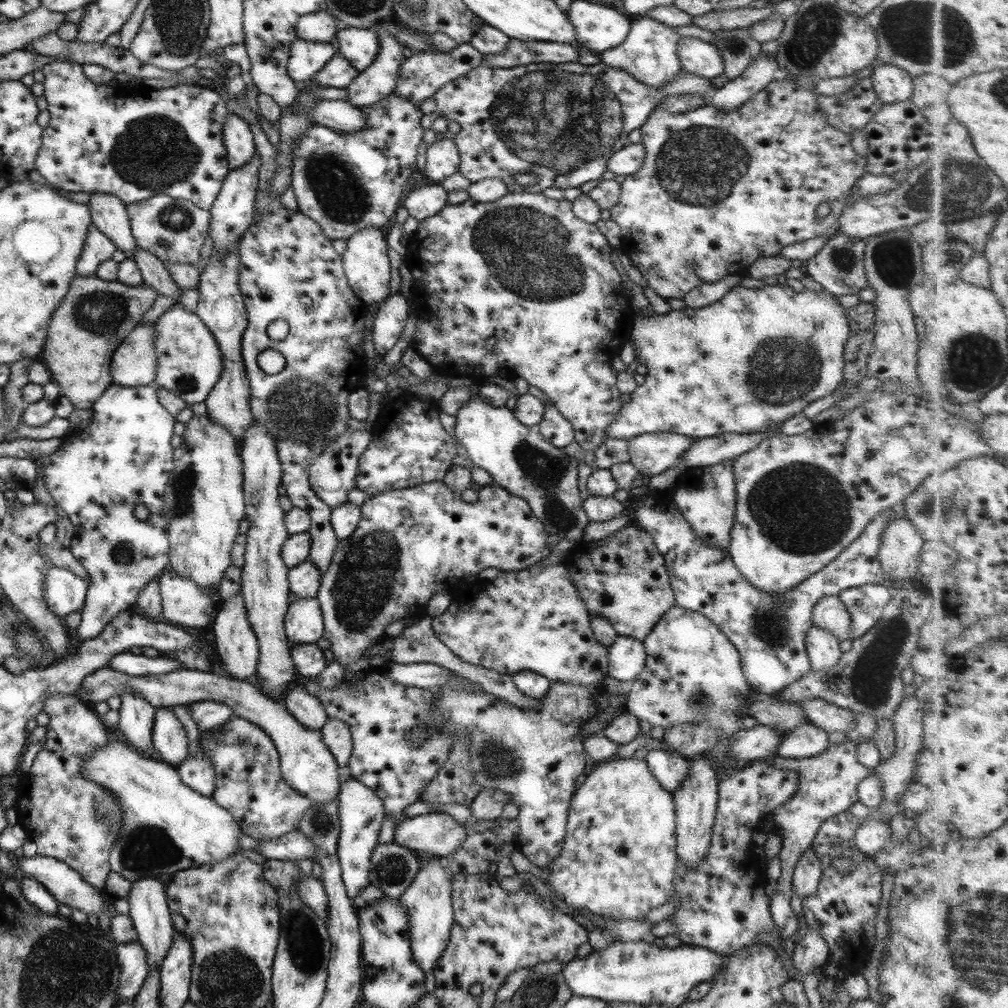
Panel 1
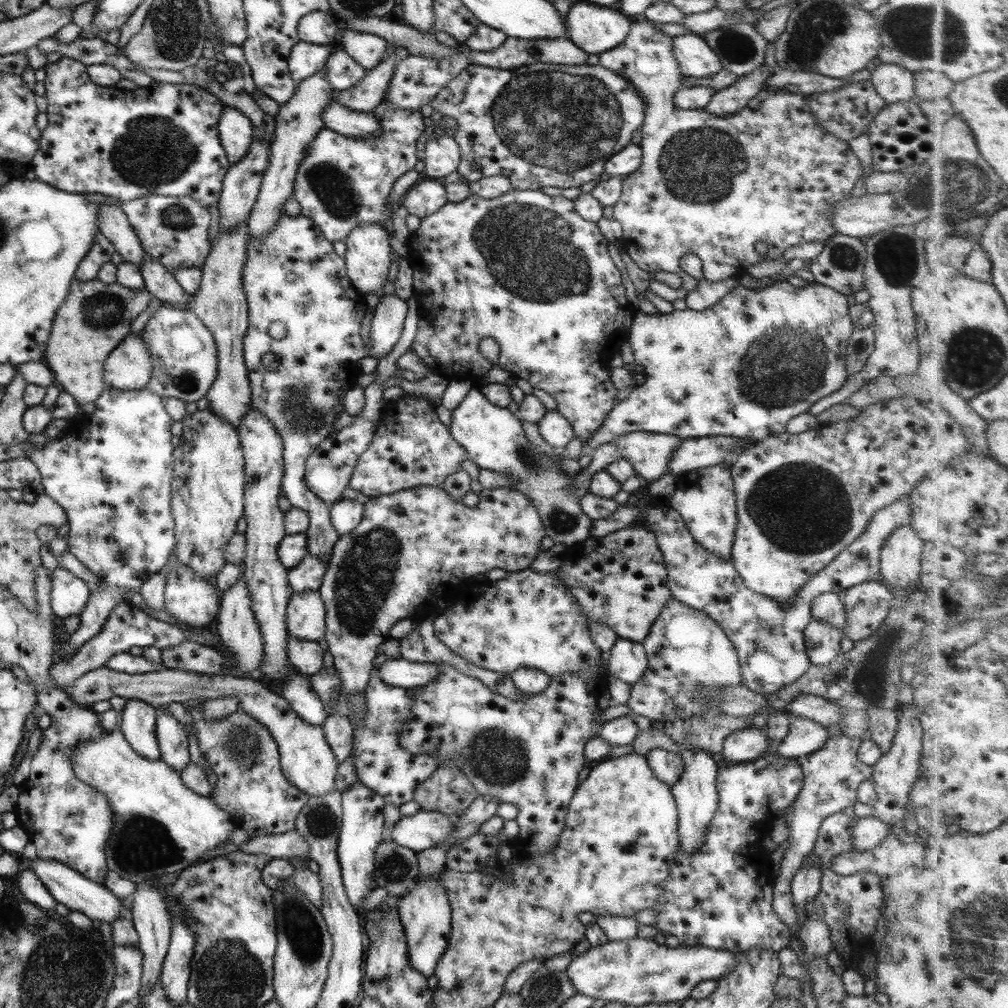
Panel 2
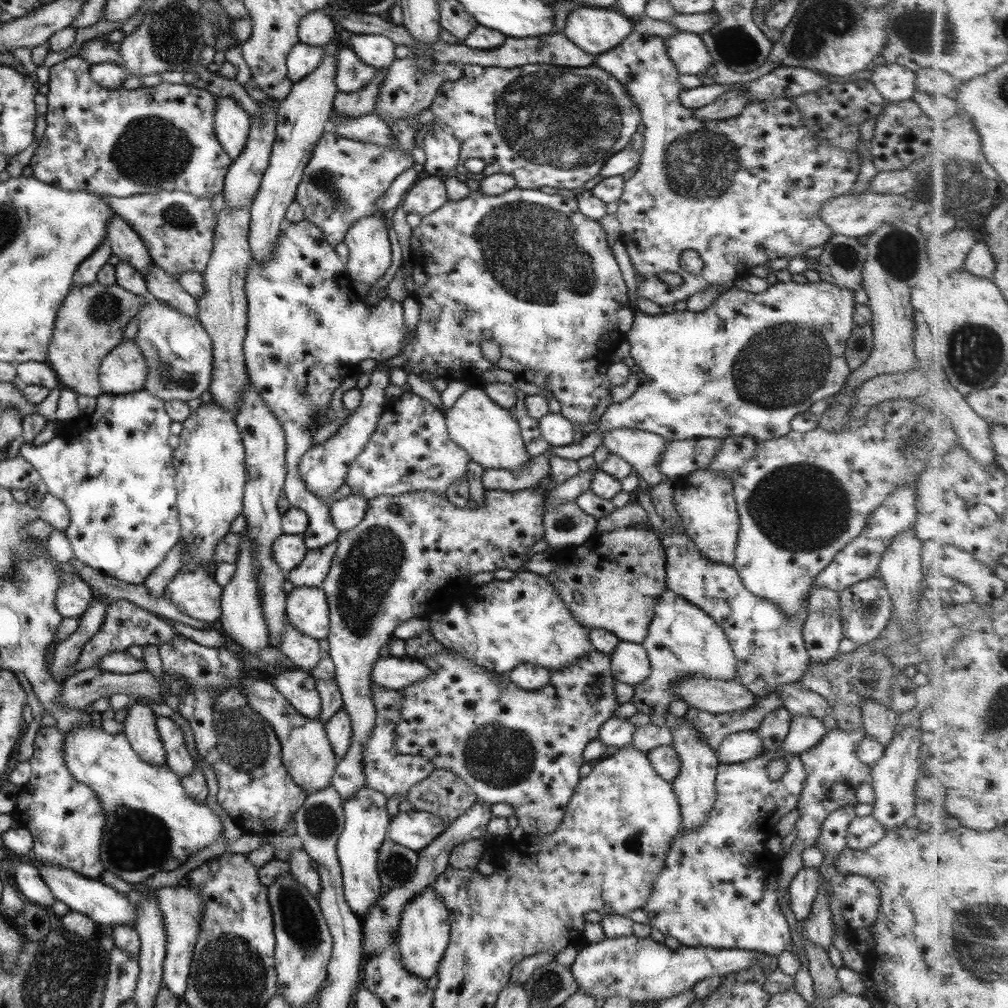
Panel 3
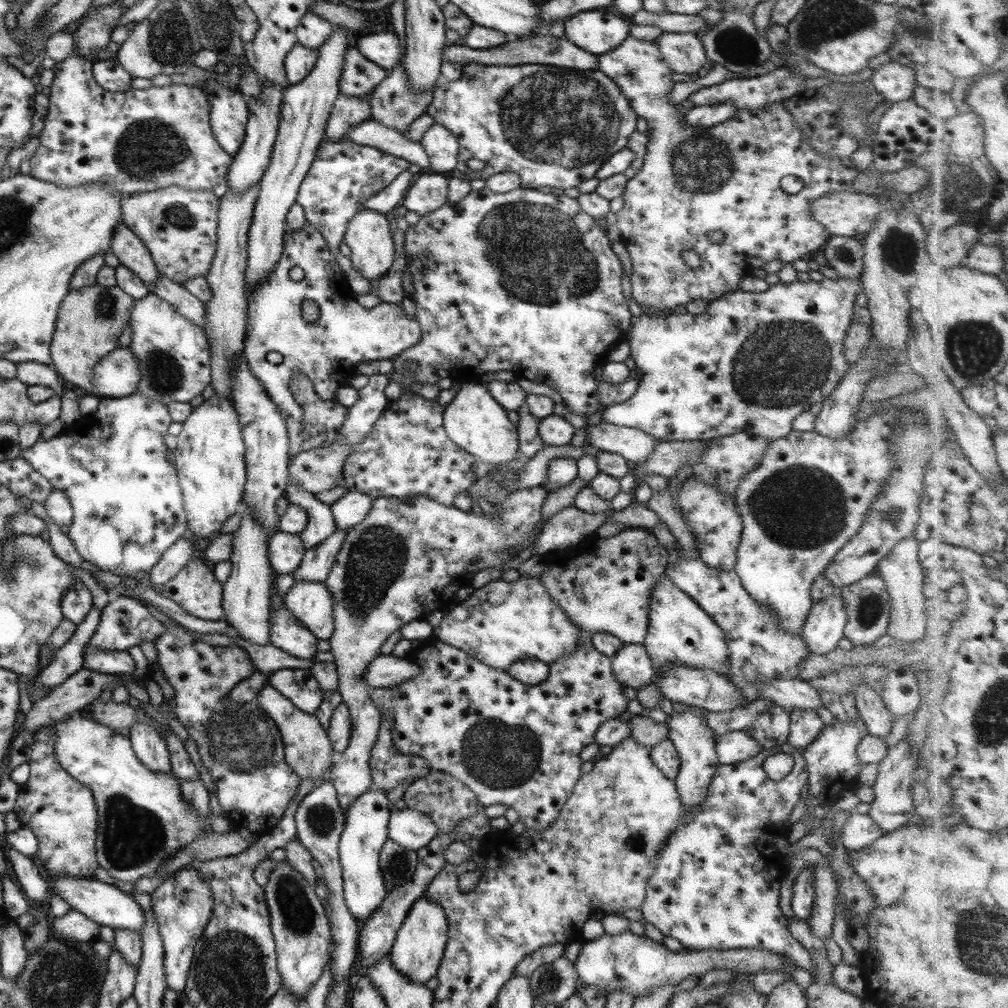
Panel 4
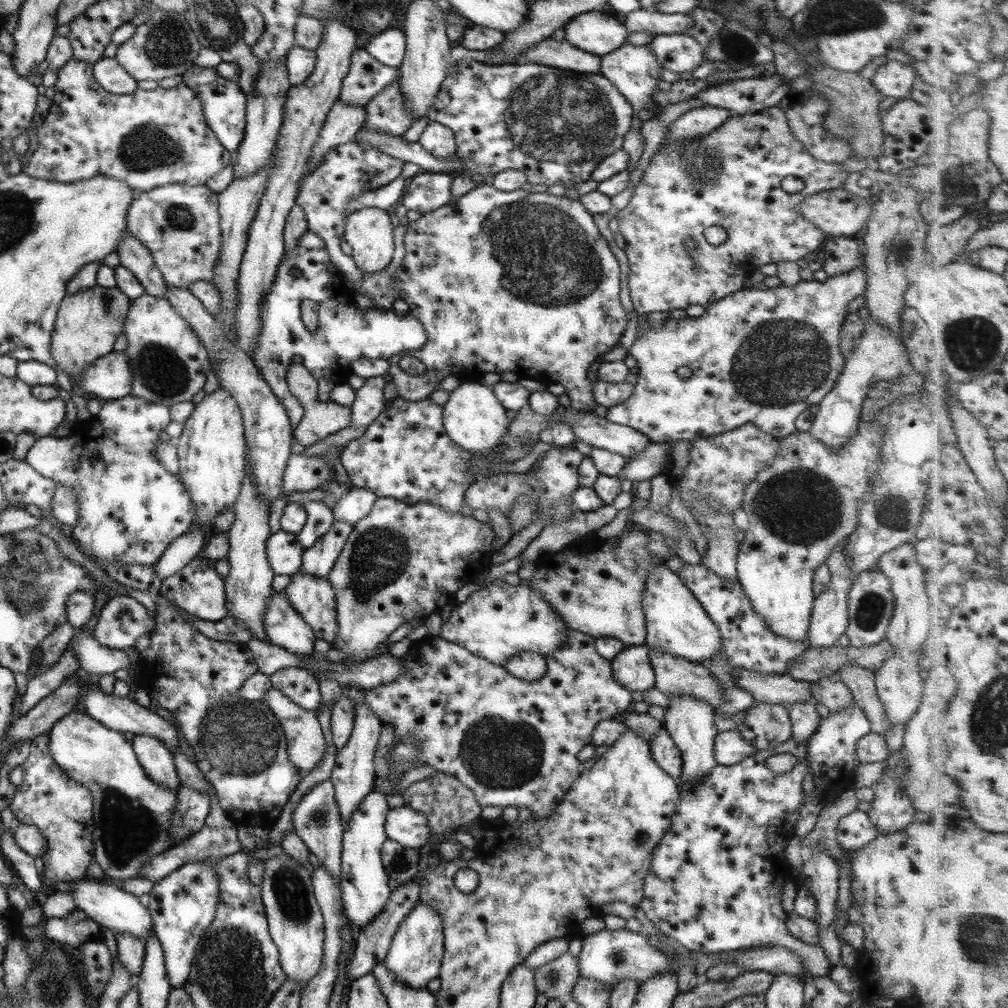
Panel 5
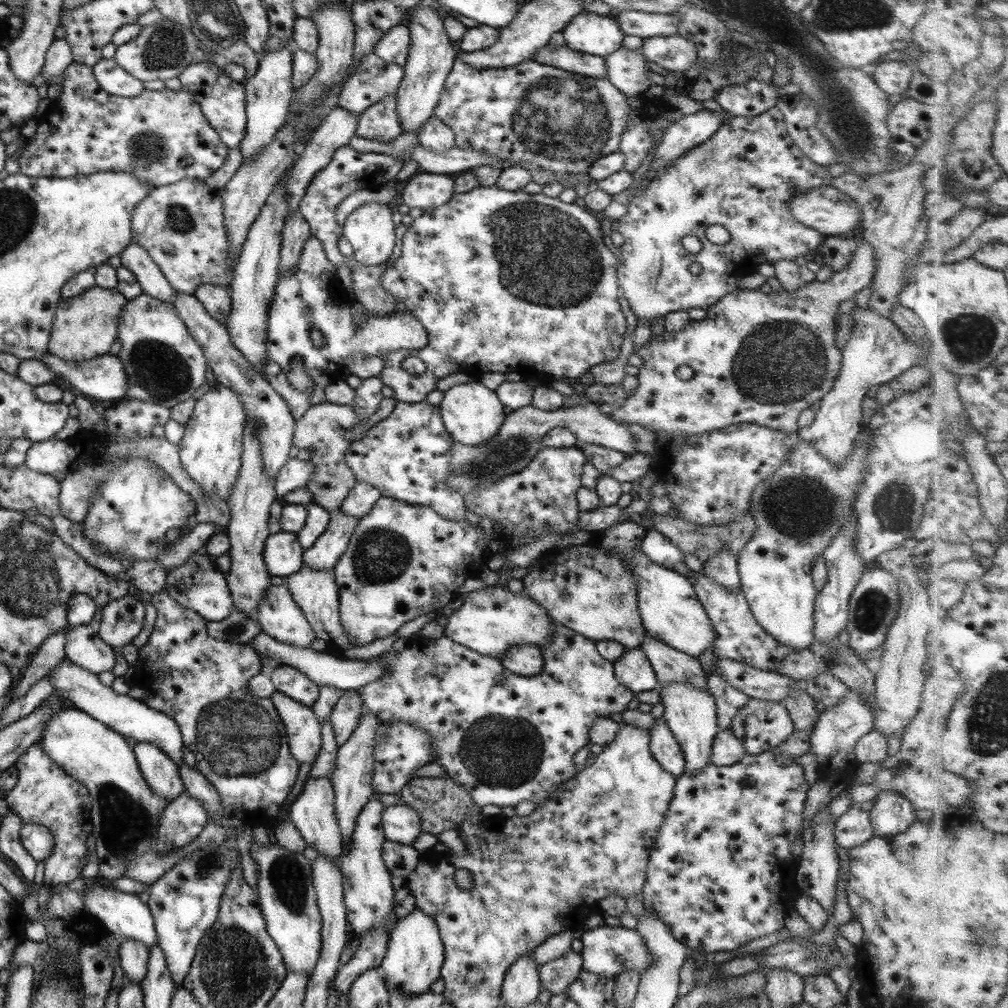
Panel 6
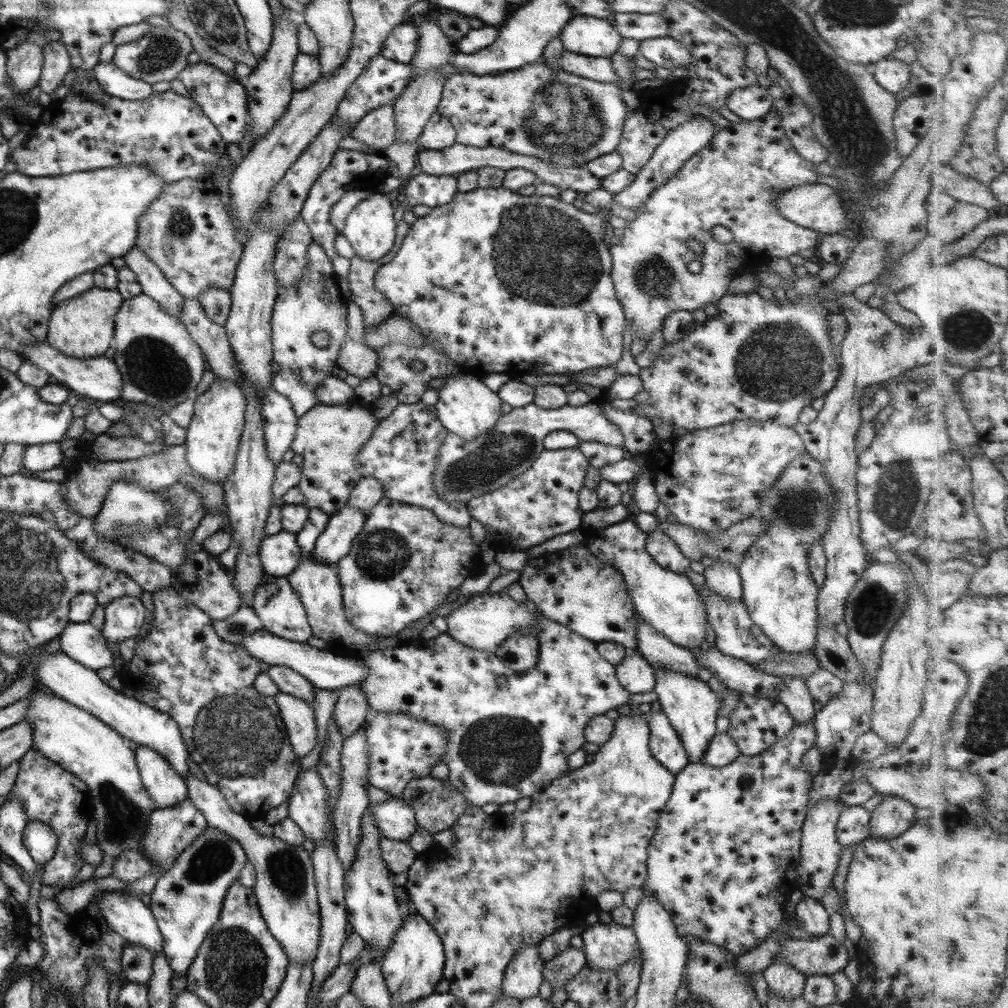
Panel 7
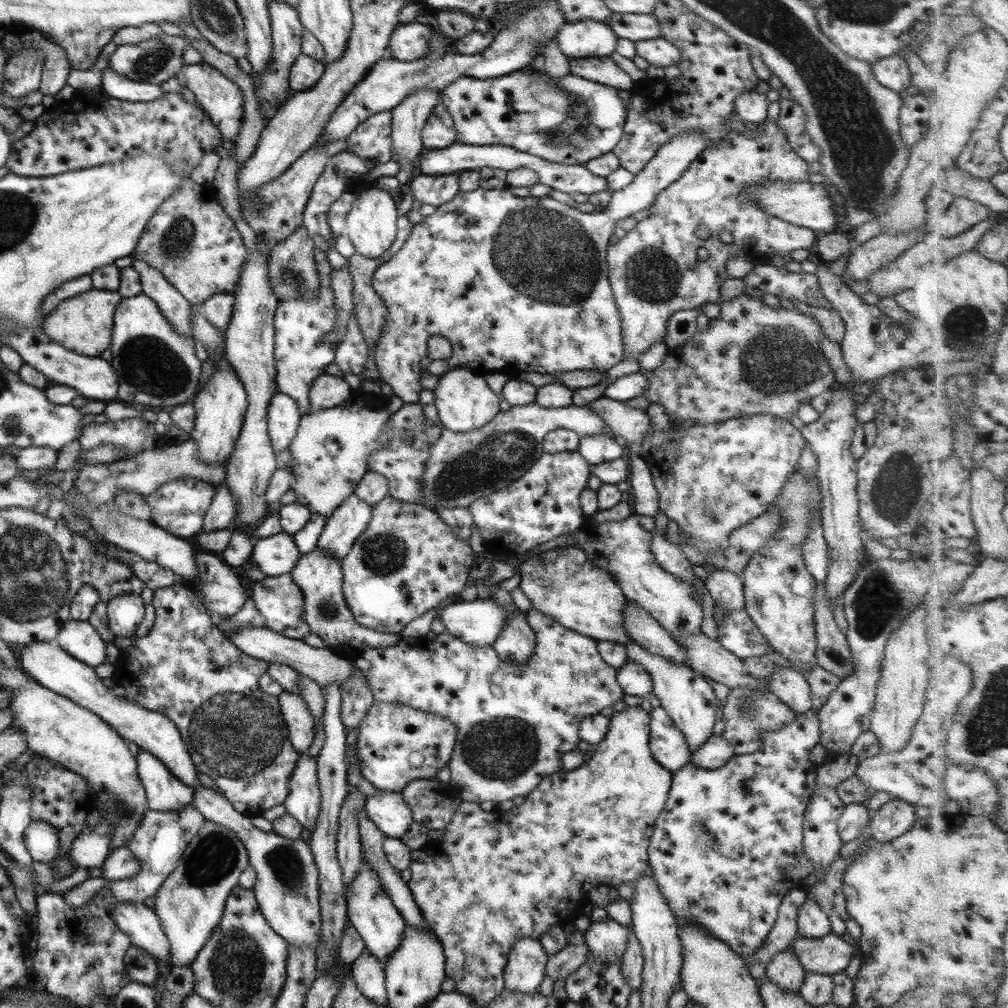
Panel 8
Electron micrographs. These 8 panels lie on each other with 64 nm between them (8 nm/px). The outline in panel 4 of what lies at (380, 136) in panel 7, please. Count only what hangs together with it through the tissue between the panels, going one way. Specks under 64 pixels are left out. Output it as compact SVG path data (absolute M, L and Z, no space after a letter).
M400 61L371 91L370 118L386 128L405 132L418 116L424 114L431 98L432 92L411 90Z

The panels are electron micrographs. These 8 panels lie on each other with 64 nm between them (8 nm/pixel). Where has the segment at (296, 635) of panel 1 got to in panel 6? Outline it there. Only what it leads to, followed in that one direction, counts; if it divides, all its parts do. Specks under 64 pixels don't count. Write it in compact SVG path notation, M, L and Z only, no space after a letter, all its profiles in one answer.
M301 565L297 572L284 578L284 586L291 594L292 600L296 602L296 606L299 606L299 609L303 612L306 622L309 624L311 631L314 632L314 638L325 641L329 649L342 652L352 648L350 638L343 633L341 627L338 610L339 596L332 573Z

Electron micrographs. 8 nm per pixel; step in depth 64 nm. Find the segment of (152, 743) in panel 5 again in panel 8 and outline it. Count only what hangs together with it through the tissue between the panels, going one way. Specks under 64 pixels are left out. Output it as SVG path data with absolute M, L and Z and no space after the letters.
M140 749L135 760L137 776L149 810L171 812L192 806L193 790L175 778L163 762L147 750Z

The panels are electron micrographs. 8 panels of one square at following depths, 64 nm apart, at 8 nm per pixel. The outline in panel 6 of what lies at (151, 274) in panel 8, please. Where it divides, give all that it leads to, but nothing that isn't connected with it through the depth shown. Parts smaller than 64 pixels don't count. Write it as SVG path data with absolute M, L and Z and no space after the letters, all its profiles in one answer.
M129 242L118 256L120 265L133 273L143 294L167 304L175 300L176 290L165 280L159 267L141 246Z

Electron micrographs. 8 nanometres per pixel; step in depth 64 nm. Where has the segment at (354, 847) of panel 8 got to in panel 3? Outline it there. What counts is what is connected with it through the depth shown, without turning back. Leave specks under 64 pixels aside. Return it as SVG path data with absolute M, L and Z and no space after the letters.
M523 489L516 491L503 491L503 490L484 490L483 492L483 505L477 506L476 509L456 507L447 500L444 496L439 494L433 494L433 492L403 492L403 494L397 494L395 496L378 496L375 498L367 499L367 508L365 508L365 514L357 526L351 530L338 533L338 537L335 541L335 554L332 555L331 564L329 570L325 575L323 583L321 583L320 589L325 594L325 599L328 602L327 607L329 610L329 631L327 631L327 642L329 643L329 650L327 654L331 657L331 662L334 665L334 680L337 682L337 688L342 698L342 706L345 709L345 713L350 719L351 728L351 742L347 753L343 757L336 757L335 770L331 775L331 787L335 789L341 800L347 798L349 794L355 794L355 790L361 790L365 787L365 775L363 775L363 767L361 767L361 748L363 748L363 742L367 742L367 734L371 733L374 721L375 721L375 707L373 707L373 701L371 701L371 669L375 660L379 658L379 650L381 647L385 647L387 641L392 636L392 632L395 628L405 622L405 620L412 619L428 619L431 614L442 613L451 606L452 602L459 599L459 594L462 594L464 590L469 587L469 580L471 575L477 572L495 572L499 568L507 568L507 570L521 571L524 570L523 566L529 560L527 550L534 542L537 542L540 538L543 538L544 528L542 525L543 518L543 506L541 500L541 491L539 489Z

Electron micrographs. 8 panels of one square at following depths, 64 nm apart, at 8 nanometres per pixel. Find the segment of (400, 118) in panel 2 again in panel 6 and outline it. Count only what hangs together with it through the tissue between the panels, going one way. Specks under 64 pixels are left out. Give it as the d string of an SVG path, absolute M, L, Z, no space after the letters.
M347 145L337 148L331 154L330 162L305 186L305 194L301 196L298 210L303 220L308 224L310 236L315 238L323 248L327 260L333 266L347 263L352 266L352 259L347 259L339 253L337 242L342 237L342 228L335 222L335 209L339 203L357 189L377 190L390 179L395 179L402 169L402 163L390 155L375 152L356 152Z

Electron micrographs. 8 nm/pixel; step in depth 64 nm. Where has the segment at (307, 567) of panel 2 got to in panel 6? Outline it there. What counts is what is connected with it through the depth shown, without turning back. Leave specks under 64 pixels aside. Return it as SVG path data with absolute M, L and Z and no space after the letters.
M339 510L329 511L329 522L313 546L302 552L303 565L321 571L329 571L335 566L340 554L343 554L349 536L353 534L358 520Z

